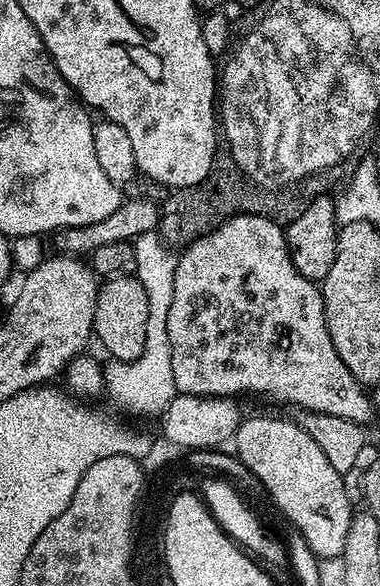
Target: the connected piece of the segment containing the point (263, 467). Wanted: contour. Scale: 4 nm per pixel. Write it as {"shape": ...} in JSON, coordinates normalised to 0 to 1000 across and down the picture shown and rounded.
{"shape":[[[642,713],[618,735],[613,761],[616,775],[684,817],[708,852],[758,886],[755,892],[800,913],[824,945],[839,954],[895,951],[929,865],[903,826],[905,812],[866,794],[834,753],[763,713]]]}

